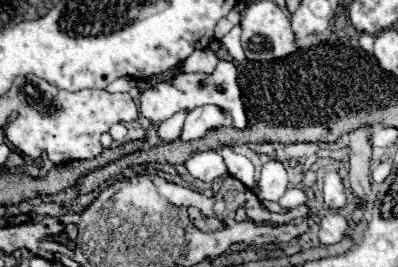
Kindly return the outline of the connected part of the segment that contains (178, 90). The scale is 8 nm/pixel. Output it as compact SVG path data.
M220 60L214 74L184 74L180 72L172 82L160 82L152 88L148 88L140 96L140 110L142 116L146 116L150 122L164 122L172 114L184 110L184 108L196 108L204 104L216 104L224 112L228 112L234 120L236 128L246 128L246 112L242 106L242 96L238 88L238 78L236 78L236 68L232 62Z

